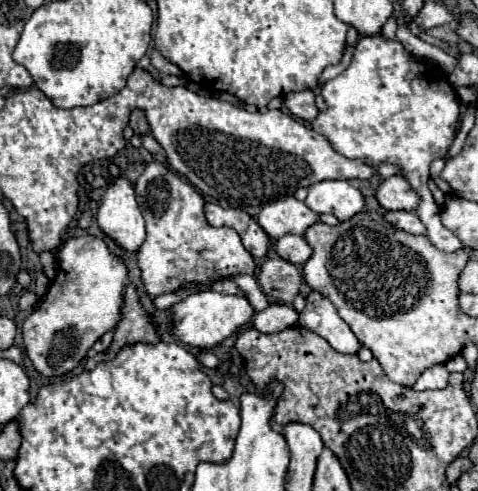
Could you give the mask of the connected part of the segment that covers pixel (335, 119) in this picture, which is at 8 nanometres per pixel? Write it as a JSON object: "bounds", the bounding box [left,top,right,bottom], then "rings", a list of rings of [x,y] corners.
{"bounds":[312,35,462,253],"rings":[[[382,35],[360,37],[360,41],[354,47],[352,63],[348,65],[348,69],[322,87],[328,109],[324,113],[318,113],[318,117],[312,121],[312,129],[316,129],[316,133],[324,135],[326,139],[330,139],[332,147],[348,159],[362,159],[364,163],[370,165],[394,163],[396,167],[400,167],[400,175],[410,183],[410,187],[414,187],[414,191],[418,191],[418,197],[422,199],[422,203],[414,213],[418,215],[418,219],[422,219],[426,227],[426,237],[440,251],[452,253],[458,251],[462,243],[452,231],[448,231],[440,223],[440,207],[436,205],[428,189],[428,179],[430,179],[428,167],[432,159],[444,157],[450,143],[454,141],[456,125],[460,117],[460,105],[456,99],[456,91],[448,83],[448,79],[424,79],[424,75],[420,75],[422,71],[424,65],[414,55],[410,55],[402,47],[402,43],[386,41]]]}

